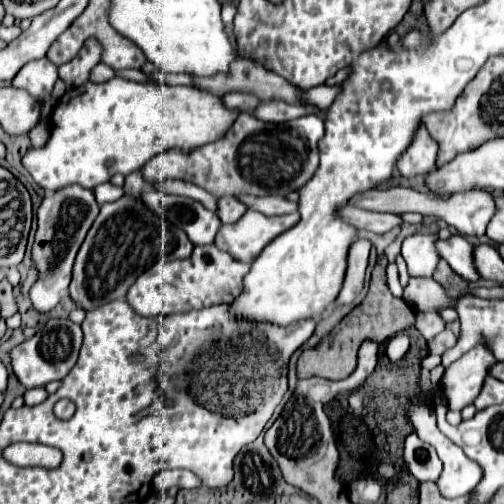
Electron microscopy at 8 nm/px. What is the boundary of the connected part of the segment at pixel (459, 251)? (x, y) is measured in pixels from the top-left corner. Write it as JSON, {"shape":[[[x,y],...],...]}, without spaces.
{"shape":[[[453,235],[449,241],[441,241],[439,239],[439,255],[467,283],[477,283],[481,279],[479,273],[477,273],[477,267],[475,267],[473,251],[475,251],[475,247],[465,237]]]}

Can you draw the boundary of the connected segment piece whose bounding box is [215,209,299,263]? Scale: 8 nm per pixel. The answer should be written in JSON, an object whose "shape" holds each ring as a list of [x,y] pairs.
{"shape":[[[249,209],[235,225],[221,225],[215,245],[231,253],[237,261],[253,263],[271,239],[291,229],[297,221],[299,213],[267,217]]]}

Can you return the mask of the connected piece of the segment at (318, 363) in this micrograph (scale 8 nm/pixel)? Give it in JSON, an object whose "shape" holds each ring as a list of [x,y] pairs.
{"shape":[[[383,255],[379,259],[379,263],[373,269],[371,275],[371,287],[369,293],[365,297],[365,301],[353,309],[325,339],[319,347],[303,351],[303,355],[299,357],[297,363],[297,373],[299,379],[307,379],[307,377],[323,377],[329,381],[339,381],[349,377],[355,369],[357,369],[357,355],[359,355],[359,347],[363,341],[371,339],[375,343],[383,343],[385,339],[393,337],[395,333],[407,331],[415,327],[415,311],[409,303],[405,303],[403,299],[397,299],[391,295],[389,287],[387,287],[387,277],[385,277],[385,269],[387,269],[387,257]]]}

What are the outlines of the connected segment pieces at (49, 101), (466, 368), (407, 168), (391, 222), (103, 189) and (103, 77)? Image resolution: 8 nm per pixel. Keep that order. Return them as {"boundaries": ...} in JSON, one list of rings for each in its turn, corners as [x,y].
{"boundaries":[[[[39,59],[27,63],[17,73],[17,77],[13,79],[13,87],[29,91],[31,97],[35,97],[35,101],[41,103],[41,119],[49,121],[57,103],[53,97],[53,87],[57,79],[59,79],[57,67],[49,59]]],[[[483,343],[467,351],[459,361],[455,361],[441,379],[449,409],[461,411],[463,407],[471,405],[475,397],[481,393],[485,377],[489,369],[495,365],[495,357],[491,349]]],[[[421,125],[415,141],[407,149],[407,153],[399,159],[397,169],[407,179],[415,175],[427,175],[431,169],[435,169],[435,157],[437,157],[437,145]]],[[[347,205],[347,209],[343,209],[343,219],[347,223],[355,225],[357,229],[365,229],[365,231],[373,231],[373,233],[387,233],[387,231],[403,225],[403,219],[395,213],[375,213],[375,211],[365,211],[365,209],[351,207],[351,205]]],[[[103,183],[103,185],[97,185],[97,187],[93,189],[93,193],[95,193],[95,197],[97,197],[97,203],[103,205],[103,203],[107,203],[107,201],[121,199],[121,197],[125,195],[125,189],[123,189],[123,187],[115,187],[115,185],[111,185],[111,183]]],[[[99,63],[91,72],[89,80],[94,83],[102,83],[115,76],[115,72],[104,63]]]]}

